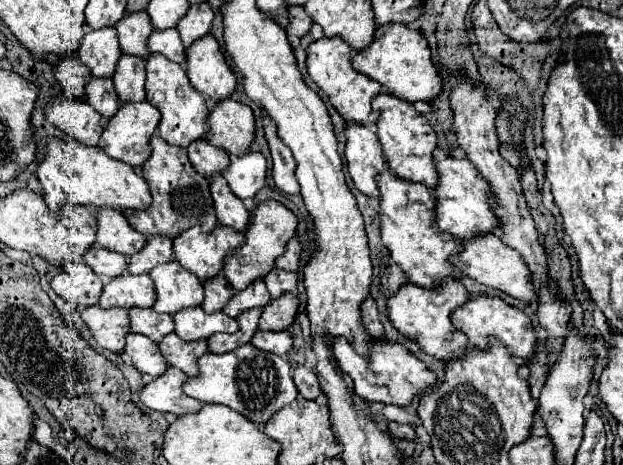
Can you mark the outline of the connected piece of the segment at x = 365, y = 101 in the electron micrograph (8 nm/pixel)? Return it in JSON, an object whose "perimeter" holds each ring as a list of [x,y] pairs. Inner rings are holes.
{"perimeter":[[[320,38],[308,48],[308,74],[314,84],[330,98],[332,106],[348,124],[376,124],[380,112],[372,110],[372,100],[382,92],[376,80],[352,68],[352,48],[342,38]]]}

